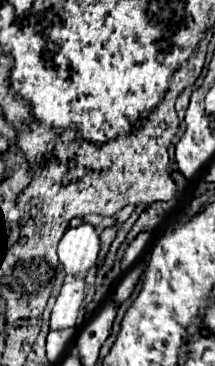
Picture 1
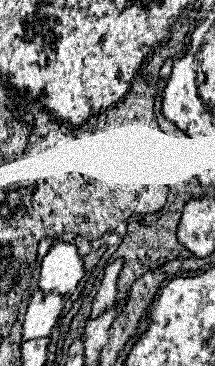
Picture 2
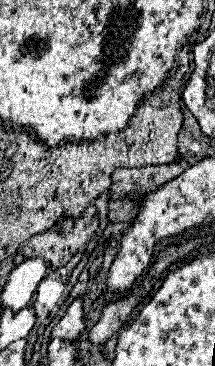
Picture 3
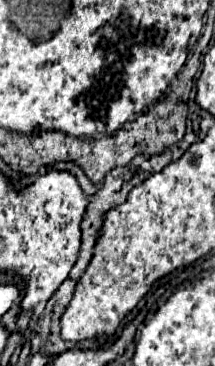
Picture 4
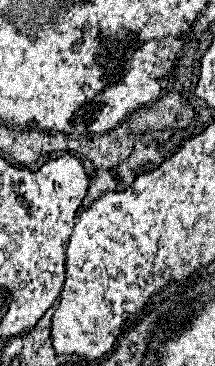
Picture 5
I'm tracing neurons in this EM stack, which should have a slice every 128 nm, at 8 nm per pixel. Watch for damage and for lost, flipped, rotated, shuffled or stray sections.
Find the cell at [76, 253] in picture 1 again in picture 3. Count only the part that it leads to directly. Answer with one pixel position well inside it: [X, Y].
[23, 282]

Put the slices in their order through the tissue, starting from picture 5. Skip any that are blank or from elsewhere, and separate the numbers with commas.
5, 4, 3, 2, 1

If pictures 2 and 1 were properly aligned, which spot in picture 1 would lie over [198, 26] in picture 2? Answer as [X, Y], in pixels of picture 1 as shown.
[209, 55]

